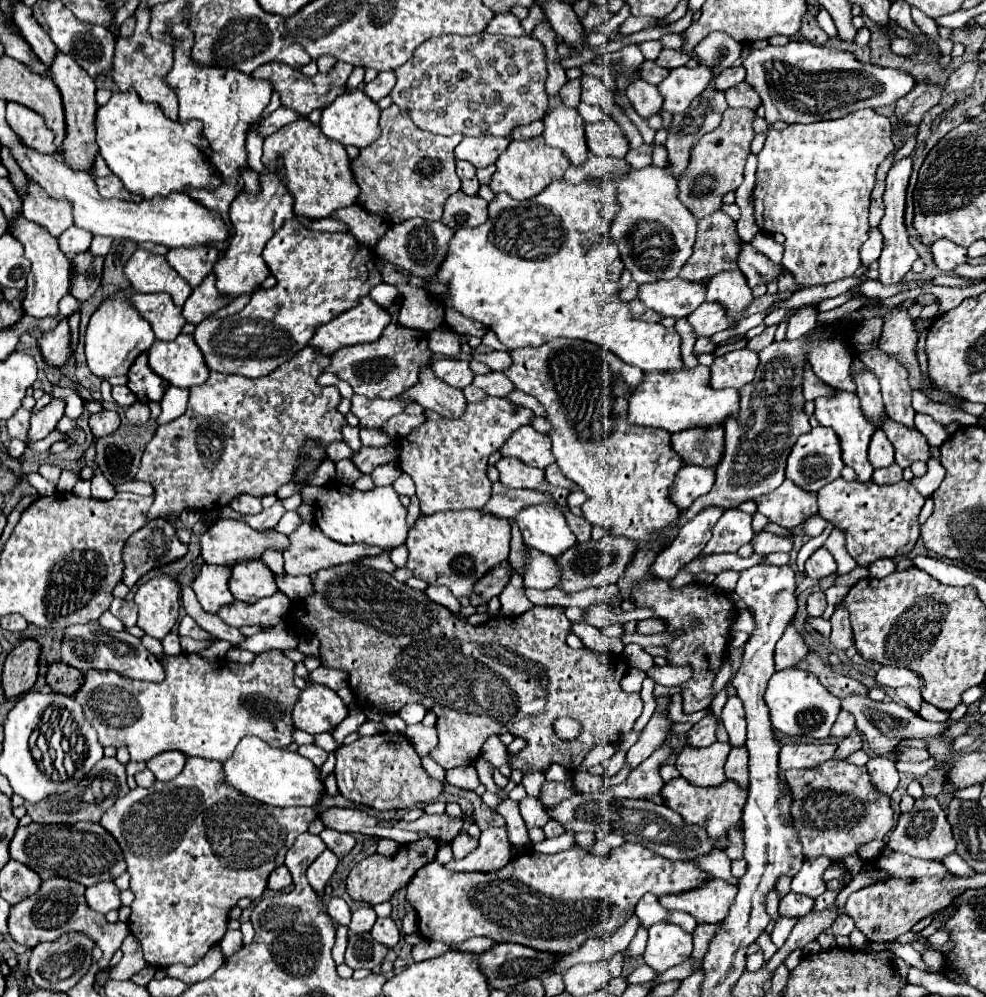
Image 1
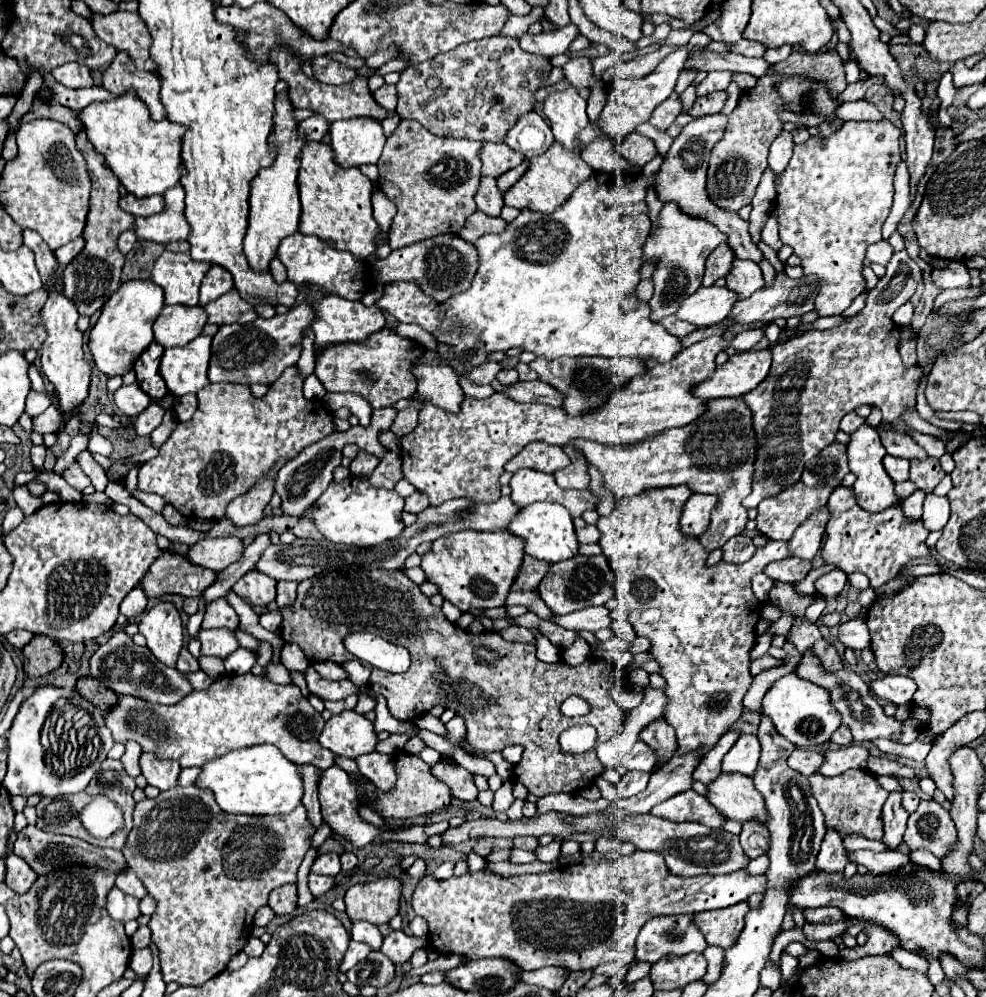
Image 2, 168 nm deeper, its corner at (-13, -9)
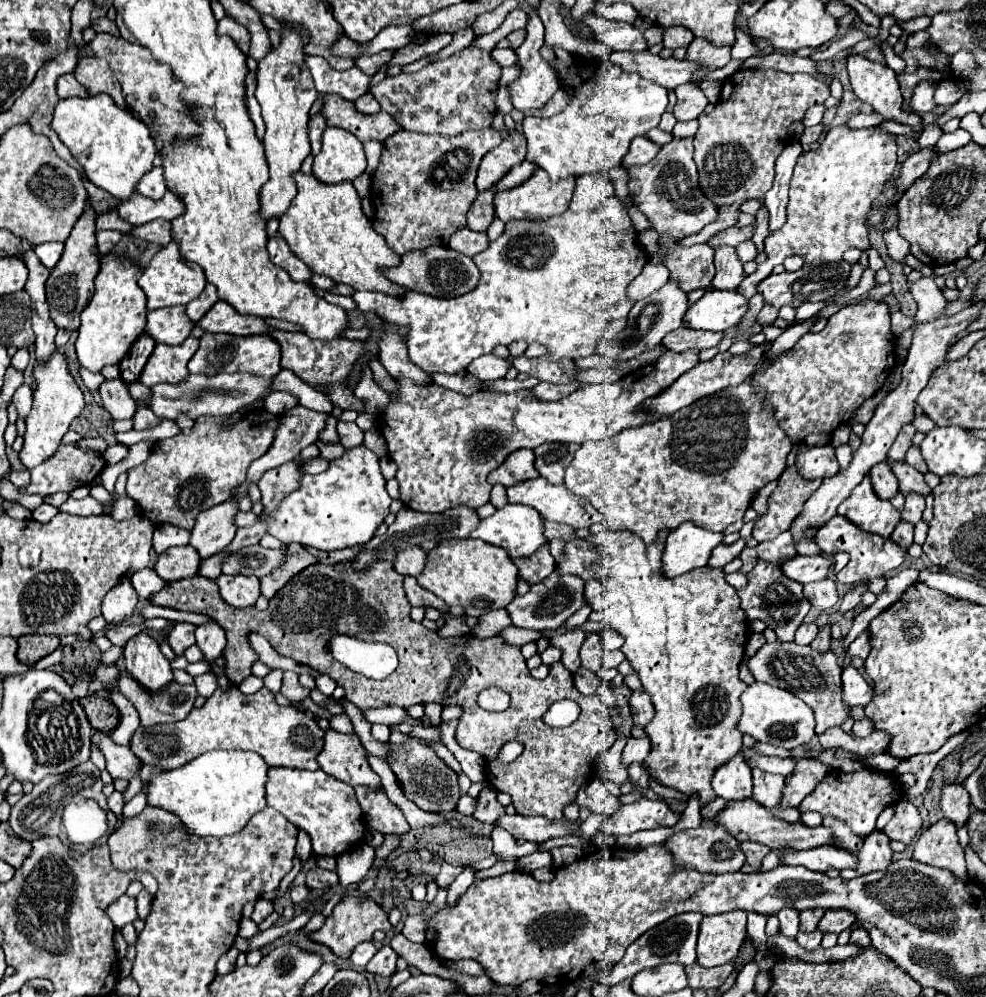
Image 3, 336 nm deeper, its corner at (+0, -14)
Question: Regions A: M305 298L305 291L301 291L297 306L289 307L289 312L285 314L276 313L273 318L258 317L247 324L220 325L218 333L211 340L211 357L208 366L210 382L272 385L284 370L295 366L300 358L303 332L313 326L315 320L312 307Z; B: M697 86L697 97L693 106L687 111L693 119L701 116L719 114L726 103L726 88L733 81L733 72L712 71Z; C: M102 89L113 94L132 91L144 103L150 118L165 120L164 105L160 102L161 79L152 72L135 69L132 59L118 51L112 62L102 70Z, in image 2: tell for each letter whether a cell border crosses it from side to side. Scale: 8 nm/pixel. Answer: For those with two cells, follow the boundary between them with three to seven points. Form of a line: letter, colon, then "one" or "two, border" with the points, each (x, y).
A: one
B: two, border (724, 91), (715, 90), (697, 97)
C: one

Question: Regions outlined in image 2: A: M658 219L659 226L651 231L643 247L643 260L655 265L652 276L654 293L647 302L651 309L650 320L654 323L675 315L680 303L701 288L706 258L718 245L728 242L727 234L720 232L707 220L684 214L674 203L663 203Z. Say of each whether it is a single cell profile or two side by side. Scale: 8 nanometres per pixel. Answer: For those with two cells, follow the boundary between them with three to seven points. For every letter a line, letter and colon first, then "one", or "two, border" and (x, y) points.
A: one

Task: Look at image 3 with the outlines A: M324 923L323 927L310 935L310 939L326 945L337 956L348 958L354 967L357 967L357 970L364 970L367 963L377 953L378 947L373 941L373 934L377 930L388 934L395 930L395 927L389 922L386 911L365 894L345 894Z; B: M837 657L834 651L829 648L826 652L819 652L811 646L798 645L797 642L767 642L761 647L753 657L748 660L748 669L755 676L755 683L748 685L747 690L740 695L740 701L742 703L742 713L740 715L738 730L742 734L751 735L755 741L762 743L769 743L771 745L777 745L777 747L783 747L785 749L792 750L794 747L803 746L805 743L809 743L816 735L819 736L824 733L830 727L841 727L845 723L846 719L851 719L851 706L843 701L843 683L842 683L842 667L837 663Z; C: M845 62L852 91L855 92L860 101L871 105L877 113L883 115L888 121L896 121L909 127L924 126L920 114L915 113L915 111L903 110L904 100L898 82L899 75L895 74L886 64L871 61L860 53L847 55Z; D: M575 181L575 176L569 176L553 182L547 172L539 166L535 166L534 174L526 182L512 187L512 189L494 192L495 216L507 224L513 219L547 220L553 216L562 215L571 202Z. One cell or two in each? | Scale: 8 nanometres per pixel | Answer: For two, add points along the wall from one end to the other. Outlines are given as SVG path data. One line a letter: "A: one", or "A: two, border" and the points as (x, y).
A: two, border (372, 941), (364, 940), (360, 942), (347, 957)
B: two, border (756, 682), (767, 682), (796, 694), (812, 711), (816, 734)
C: one
D: one

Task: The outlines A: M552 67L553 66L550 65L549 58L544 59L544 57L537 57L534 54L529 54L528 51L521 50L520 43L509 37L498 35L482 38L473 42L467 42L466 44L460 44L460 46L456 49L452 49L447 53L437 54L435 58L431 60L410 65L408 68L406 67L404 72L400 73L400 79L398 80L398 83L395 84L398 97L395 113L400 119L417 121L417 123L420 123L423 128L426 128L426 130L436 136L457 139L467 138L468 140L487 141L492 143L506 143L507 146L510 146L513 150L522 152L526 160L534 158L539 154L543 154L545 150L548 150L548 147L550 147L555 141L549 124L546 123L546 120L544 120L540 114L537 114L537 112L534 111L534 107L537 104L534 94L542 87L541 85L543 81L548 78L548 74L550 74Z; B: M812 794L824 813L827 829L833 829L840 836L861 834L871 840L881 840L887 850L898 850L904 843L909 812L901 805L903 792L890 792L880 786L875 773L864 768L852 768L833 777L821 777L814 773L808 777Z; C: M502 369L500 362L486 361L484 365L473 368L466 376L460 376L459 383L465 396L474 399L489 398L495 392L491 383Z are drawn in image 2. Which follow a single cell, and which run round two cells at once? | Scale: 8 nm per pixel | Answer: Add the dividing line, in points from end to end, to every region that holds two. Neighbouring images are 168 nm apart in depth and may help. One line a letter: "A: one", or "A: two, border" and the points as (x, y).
A: two, border (533, 111), (524, 113), (507, 130), (503, 137), (504, 142)
B: two, border (889, 793), (882, 806), (883, 833), (881, 839)
C: two, border (465, 376), (479, 384), (490, 384)

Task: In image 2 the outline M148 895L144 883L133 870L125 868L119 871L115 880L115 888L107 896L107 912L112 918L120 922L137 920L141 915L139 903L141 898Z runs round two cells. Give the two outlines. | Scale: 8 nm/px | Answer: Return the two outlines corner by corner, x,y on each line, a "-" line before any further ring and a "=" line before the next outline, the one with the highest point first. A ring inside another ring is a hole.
125,868
124,871
119,871
119,875
115,880
115,887
122,890
129,896
135,896
138,899
145,898
148,895
144,883
136,876
133,870
=
115,887
107,896
107,912
112,918
120,922
137,920
141,915
139,908
140,899
129,896

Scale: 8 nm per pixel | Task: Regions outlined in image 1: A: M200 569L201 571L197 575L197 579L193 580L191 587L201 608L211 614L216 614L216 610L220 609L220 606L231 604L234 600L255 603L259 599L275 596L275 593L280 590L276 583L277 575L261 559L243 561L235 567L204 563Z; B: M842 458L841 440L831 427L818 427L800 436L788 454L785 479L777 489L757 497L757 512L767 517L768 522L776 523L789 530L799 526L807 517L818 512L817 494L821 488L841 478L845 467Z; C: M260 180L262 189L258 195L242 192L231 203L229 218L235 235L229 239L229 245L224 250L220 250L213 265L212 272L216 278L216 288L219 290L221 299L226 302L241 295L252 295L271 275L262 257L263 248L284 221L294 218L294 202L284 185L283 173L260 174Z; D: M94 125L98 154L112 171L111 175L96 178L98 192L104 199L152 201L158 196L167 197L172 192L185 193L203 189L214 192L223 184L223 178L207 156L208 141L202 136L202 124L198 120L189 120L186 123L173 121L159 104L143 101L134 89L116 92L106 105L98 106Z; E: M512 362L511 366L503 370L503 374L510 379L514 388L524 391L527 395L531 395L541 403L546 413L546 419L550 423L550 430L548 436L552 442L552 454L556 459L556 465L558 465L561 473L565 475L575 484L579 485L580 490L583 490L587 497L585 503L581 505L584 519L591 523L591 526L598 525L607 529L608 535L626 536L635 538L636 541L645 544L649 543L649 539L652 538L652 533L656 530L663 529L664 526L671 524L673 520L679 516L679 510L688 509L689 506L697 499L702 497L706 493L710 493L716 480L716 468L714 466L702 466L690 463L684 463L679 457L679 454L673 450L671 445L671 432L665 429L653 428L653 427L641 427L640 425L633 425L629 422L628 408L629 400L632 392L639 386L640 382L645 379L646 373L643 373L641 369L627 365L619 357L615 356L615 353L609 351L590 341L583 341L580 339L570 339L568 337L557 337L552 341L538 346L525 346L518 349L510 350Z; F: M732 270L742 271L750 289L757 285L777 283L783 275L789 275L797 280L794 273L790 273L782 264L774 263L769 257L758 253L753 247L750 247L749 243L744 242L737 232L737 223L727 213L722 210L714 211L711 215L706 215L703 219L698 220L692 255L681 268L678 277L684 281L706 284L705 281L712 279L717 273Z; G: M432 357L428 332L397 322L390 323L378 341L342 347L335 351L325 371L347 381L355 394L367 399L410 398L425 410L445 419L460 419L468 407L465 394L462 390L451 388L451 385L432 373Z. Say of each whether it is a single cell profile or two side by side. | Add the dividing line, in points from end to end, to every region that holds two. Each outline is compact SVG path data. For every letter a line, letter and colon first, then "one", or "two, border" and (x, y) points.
A: two, border (233, 567), (228, 588), (235, 599)
B: two, border (785, 478), (790, 479), (801, 488), (815, 493)
C: one
D: two, border (112, 174), (130, 192), (137, 194), (142, 199)
E: two, border (684, 463), (677, 470), (674, 483), (670, 488), (670, 499), (679, 509)
F: two, border (746, 243), (741, 248), (737, 257), (739, 269)
G: two, border (429, 366), (427, 365), (421, 370), (418, 382), (400, 396)

